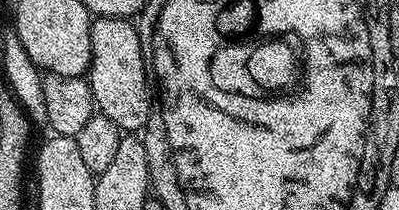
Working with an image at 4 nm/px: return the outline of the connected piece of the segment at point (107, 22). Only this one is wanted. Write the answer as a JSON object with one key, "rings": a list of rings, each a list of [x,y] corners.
{"rings":[[[97,17],[91,27],[91,39],[93,58],[87,80],[96,112],[111,119],[122,131],[144,130],[147,119],[155,112],[155,97],[147,72],[147,49],[139,39],[136,24],[123,17]]]}

